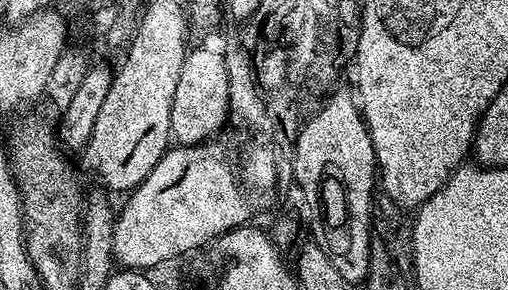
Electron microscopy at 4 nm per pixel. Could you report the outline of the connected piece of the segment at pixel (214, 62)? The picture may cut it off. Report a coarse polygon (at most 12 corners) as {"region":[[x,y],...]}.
{"region":[[213,50],[185,55],[171,105],[182,146],[230,121],[229,77]]}

